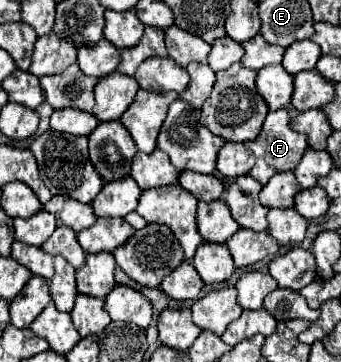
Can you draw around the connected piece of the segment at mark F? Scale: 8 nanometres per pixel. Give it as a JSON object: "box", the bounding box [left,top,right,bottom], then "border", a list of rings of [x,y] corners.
{"box":[249,110,307,184],"border":[[[277,110],[267,114],[263,130],[255,140],[255,146],[257,162],[249,174],[257,182],[267,184],[273,174],[295,168],[307,148],[307,140],[305,134],[299,134],[289,128],[289,112]]]}

